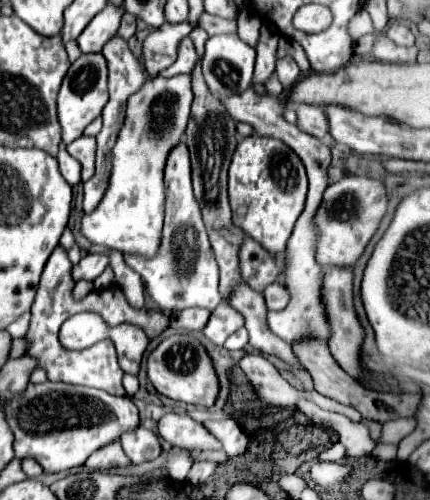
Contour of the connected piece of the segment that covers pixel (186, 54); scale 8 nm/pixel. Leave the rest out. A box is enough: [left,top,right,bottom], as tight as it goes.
[159,38,199,78]

